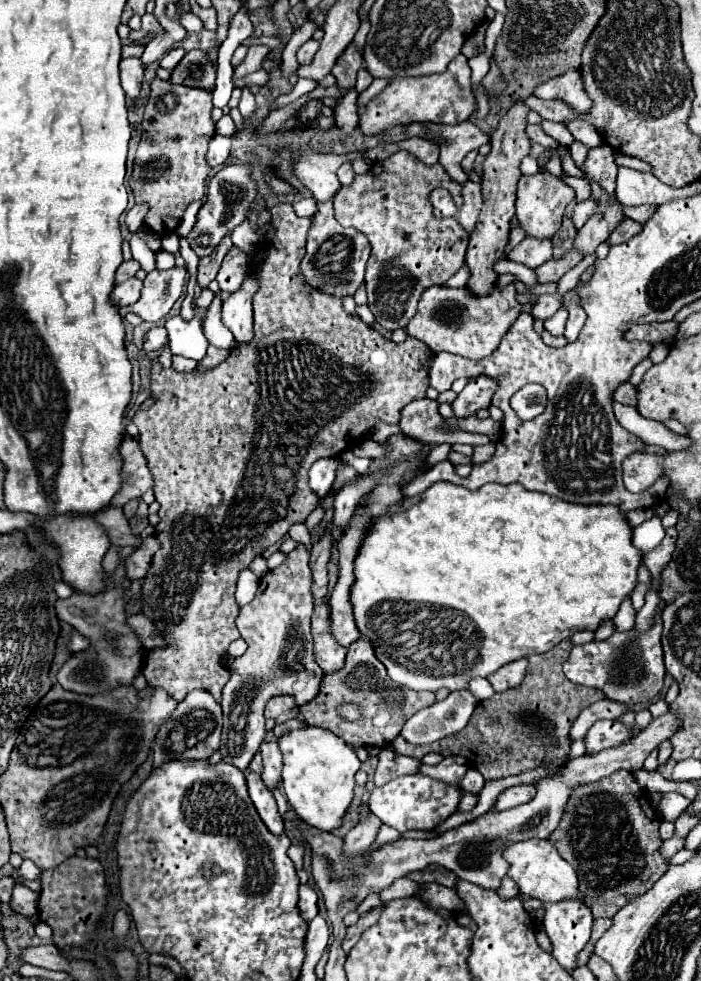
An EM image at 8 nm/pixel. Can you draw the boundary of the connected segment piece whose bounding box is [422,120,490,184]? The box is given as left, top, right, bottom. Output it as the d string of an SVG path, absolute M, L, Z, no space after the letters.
M466 120L462 124L456 126L446 126L446 124L422 124L422 128L428 134L428 140L436 140L438 148L440 148L440 164L446 170L446 174L450 176L450 180L464 184L466 182L466 174L460 168L462 158L474 150L480 148L482 144L488 144L488 136L482 134L482 130Z

